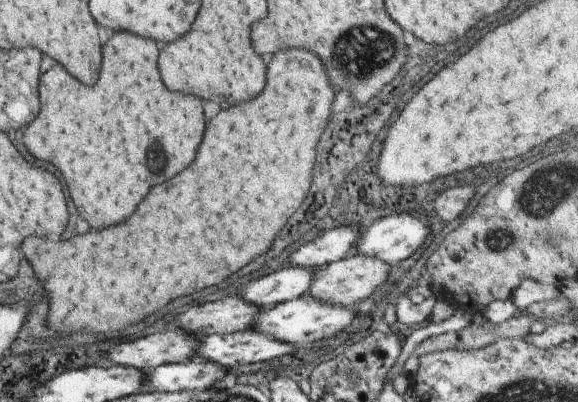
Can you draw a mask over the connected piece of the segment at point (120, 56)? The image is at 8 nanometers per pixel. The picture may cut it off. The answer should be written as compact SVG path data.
M117 33L103 47L103 69L97 87L81 85L61 65L55 65L41 75L41 113L25 129L25 147L35 159L47 161L63 173L75 207L93 229L105 229L125 221L135 213L151 187L173 179L189 167L197 155L205 131L203 103L191 95L171 93L159 75L157 57L159 47L155 41Z

